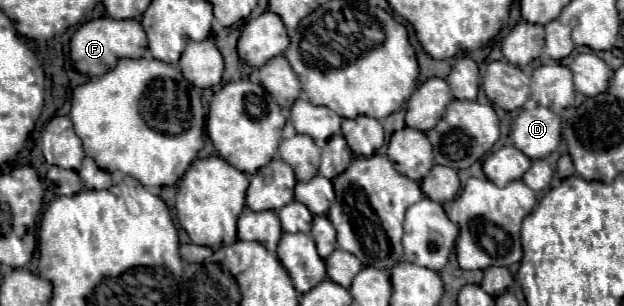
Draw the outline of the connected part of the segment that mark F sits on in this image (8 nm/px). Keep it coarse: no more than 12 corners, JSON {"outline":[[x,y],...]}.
{"outline":[[109,17],[81,25],[69,41],[75,69],[105,75],[123,57],[139,59],[139,21]]}

